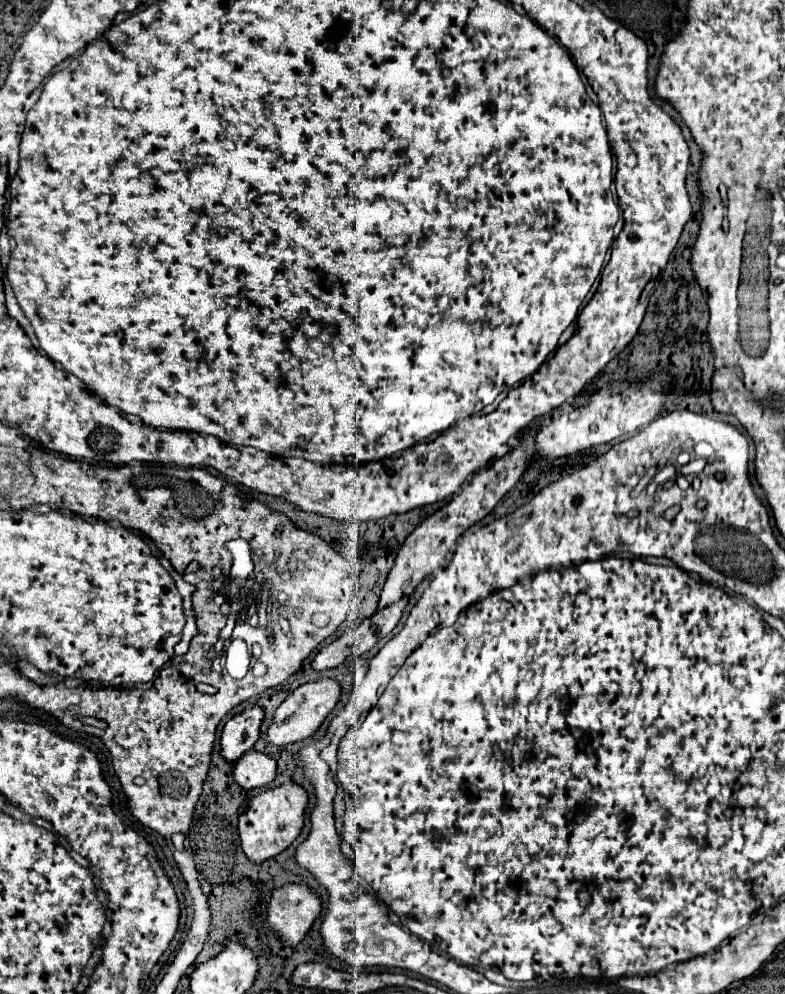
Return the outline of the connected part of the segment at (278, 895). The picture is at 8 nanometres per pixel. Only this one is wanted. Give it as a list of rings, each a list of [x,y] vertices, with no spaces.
[[[286,884],[272,892],[266,922],[286,946],[298,946],[312,928],[320,910],[320,898],[308,886]]]

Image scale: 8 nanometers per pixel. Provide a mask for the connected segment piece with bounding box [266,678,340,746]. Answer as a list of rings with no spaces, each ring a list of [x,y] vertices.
[[[320,678],[316,682],[308,682],[304,686],[298,686],[276,710],[274,722],[266,732],[268,742],[274,746],[286,746],[286,744],[310,738],[322,726],[326,716],[332,712],[332,708],[338,702],[338,696],[340,696],[340,684],[330,678]]]

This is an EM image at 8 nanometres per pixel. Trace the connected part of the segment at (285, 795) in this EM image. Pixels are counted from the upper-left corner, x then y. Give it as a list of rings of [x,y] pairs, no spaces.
[[[290,782],[282,784],[278,788],[260,792],[254,796],[246,808],[240,810],[240,822],[238,822],[238,836],[240,846],[250,862],[262,864],[274,856],[278,856],[282,850],[286,850],[300,834],[304,824],[304,808],[308,802],[308,794],[302,786]]]

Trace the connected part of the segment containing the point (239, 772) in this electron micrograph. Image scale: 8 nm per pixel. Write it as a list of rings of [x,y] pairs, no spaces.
[[[250,750],[234,764],[232,776],[234,776],[236,784],[240,784],[240,788],[244,788],[244,790],[262,788],[274,780],[276,760],[266,756],[264,752]]]

